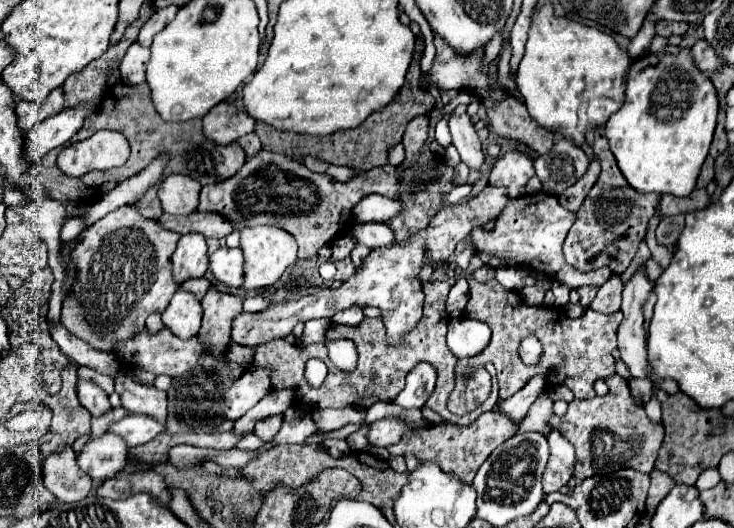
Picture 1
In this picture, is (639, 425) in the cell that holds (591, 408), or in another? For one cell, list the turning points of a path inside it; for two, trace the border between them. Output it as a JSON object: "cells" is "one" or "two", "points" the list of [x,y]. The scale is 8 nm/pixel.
{"cells":"one","points":[[625,431],[639,427]]}

